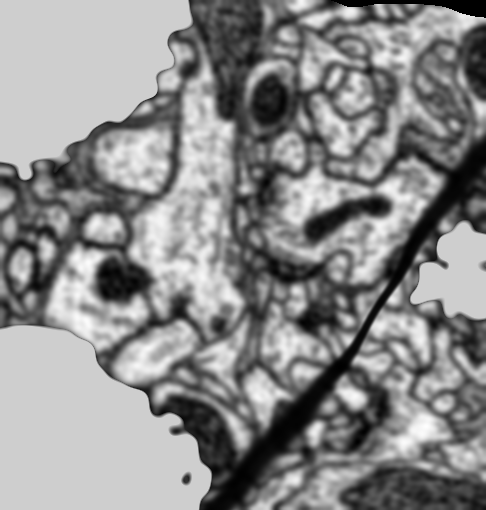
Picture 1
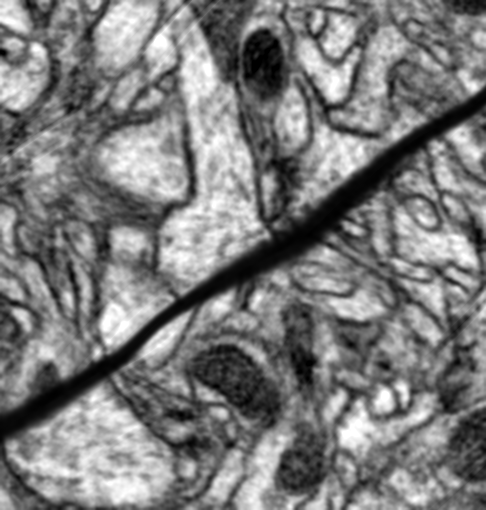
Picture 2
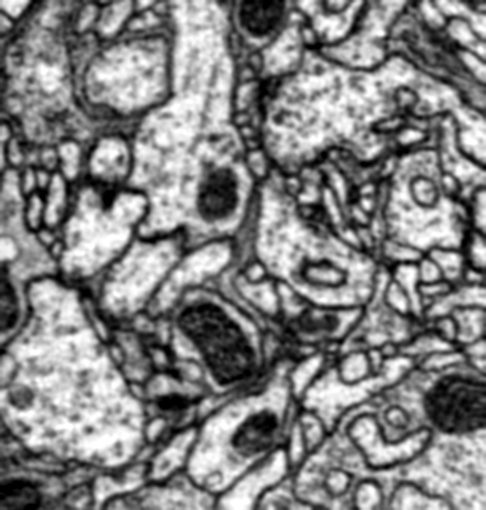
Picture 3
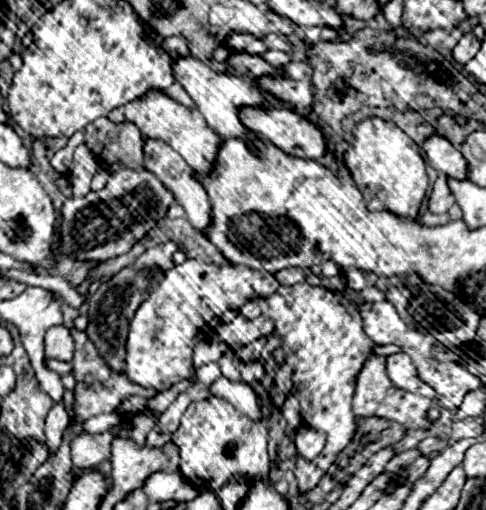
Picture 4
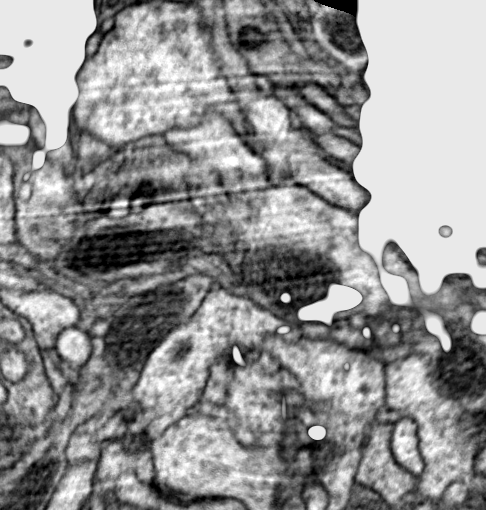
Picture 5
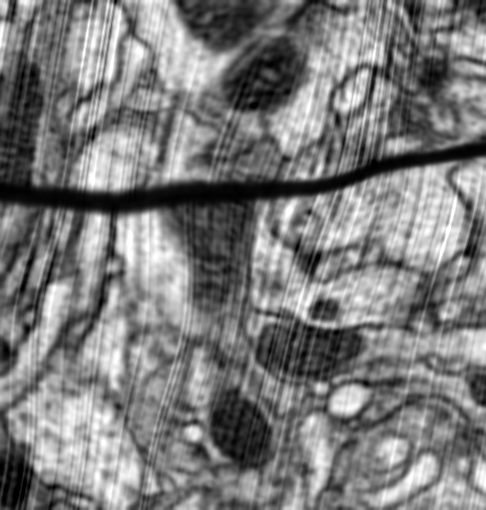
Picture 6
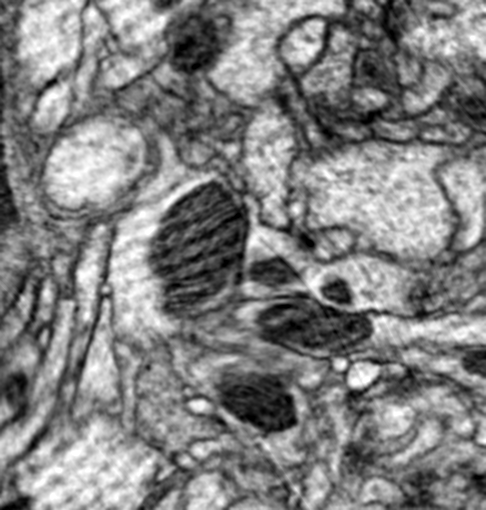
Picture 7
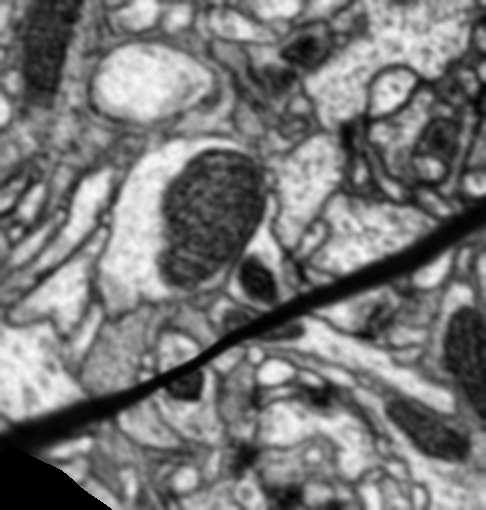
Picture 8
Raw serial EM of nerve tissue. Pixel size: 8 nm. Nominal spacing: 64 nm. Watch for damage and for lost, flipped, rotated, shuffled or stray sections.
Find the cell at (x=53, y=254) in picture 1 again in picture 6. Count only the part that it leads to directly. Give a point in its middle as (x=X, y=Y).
(x=44, y=257)

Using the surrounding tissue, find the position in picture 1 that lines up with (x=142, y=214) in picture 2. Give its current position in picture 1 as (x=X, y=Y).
(x=119, y=207)

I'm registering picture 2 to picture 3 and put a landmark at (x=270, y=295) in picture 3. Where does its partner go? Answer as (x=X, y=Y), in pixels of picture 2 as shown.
(x=273, y=316)

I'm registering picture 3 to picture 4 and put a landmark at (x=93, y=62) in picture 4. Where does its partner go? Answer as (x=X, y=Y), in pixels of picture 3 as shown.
(x=62, y=383)

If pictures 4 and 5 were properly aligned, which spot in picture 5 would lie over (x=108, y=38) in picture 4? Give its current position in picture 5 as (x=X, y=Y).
(x=189, y=52)

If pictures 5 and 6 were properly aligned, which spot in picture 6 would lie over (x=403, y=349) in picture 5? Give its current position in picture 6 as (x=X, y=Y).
(x=263, y=146)

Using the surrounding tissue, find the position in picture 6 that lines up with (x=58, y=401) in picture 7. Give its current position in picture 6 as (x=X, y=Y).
(x=46, y=370)

